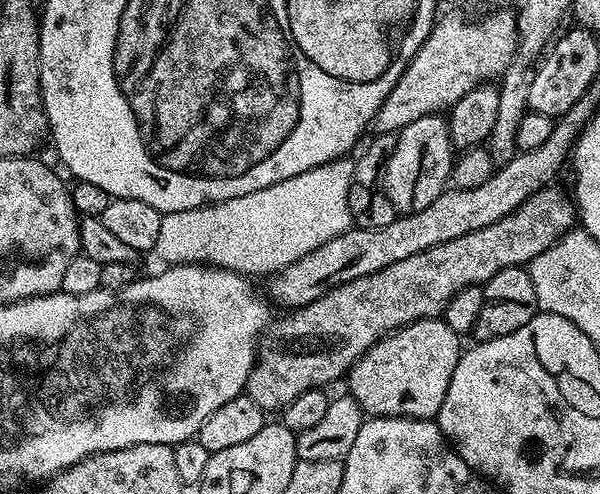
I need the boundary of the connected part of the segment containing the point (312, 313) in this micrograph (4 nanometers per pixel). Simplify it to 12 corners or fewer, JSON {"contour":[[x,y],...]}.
{"contour":[[548,185],[511,215],[276,318],[245,394],[264,413],[344,378],[461,289],[577,223]]}

